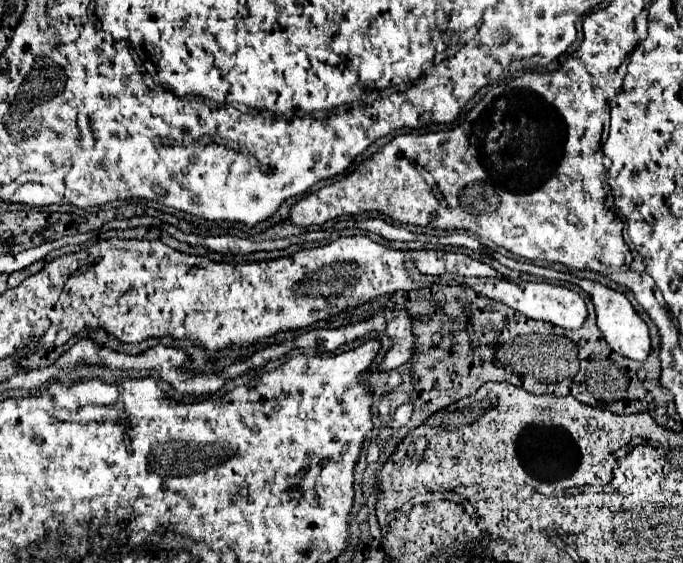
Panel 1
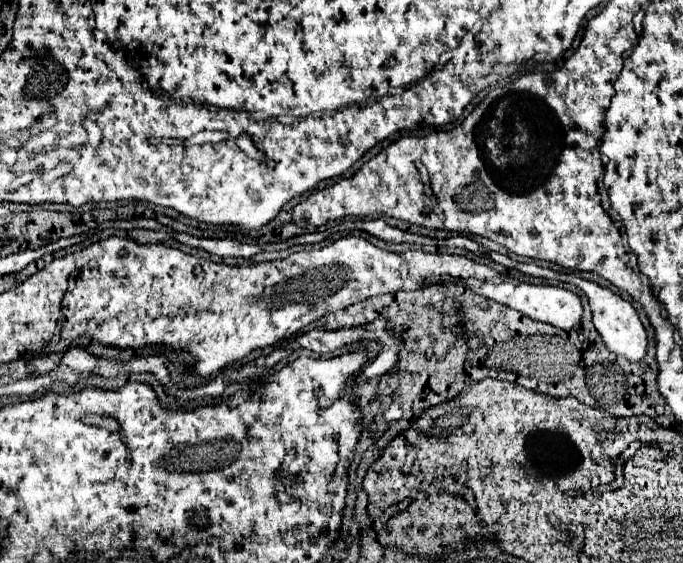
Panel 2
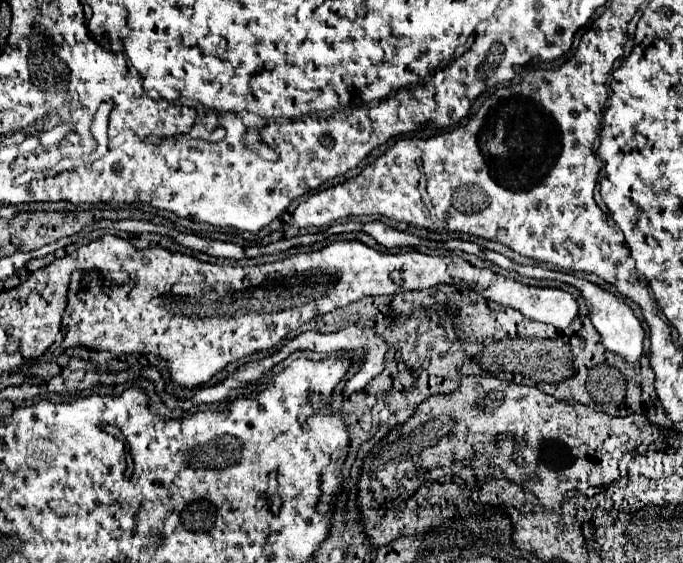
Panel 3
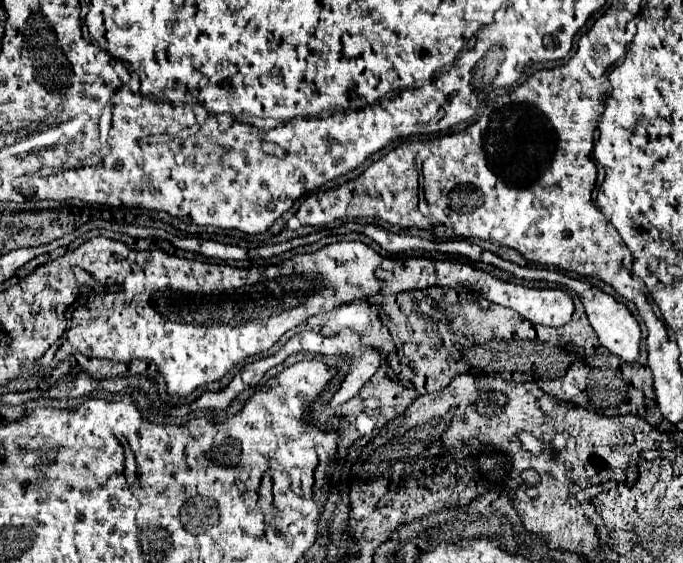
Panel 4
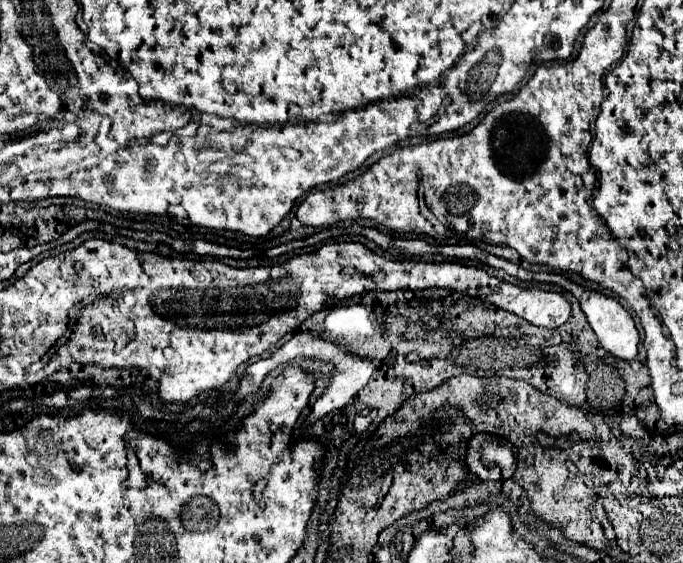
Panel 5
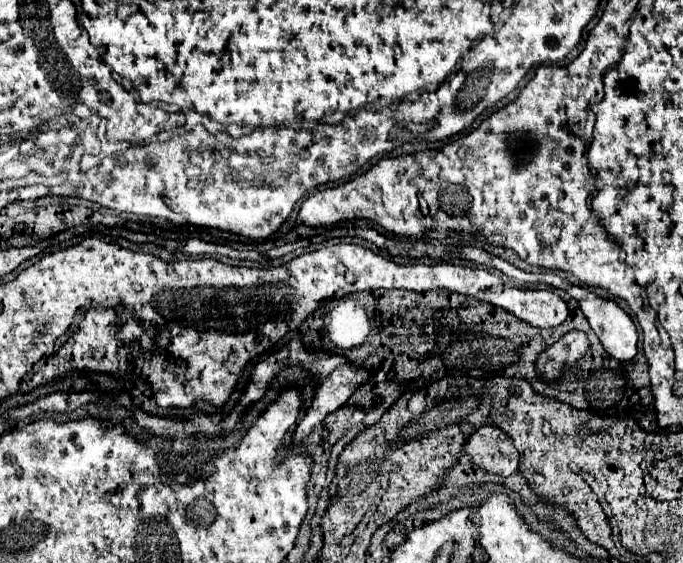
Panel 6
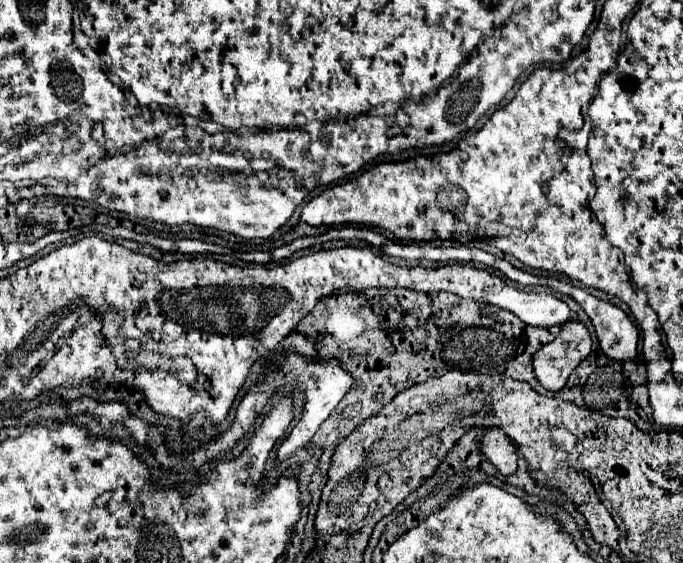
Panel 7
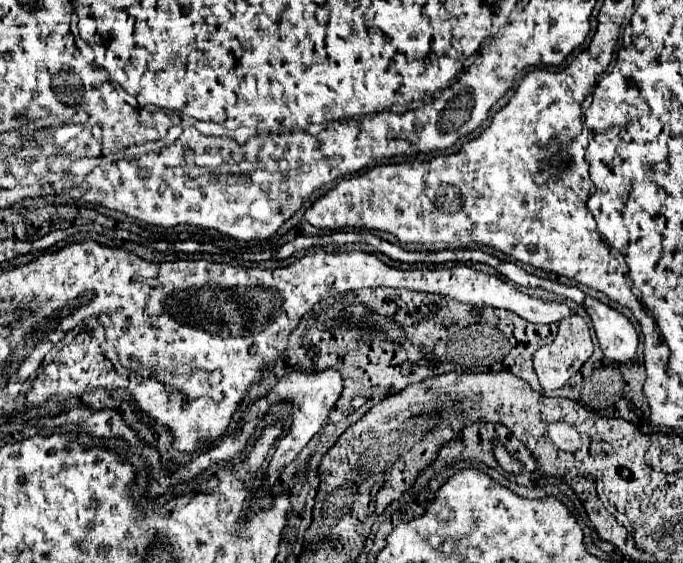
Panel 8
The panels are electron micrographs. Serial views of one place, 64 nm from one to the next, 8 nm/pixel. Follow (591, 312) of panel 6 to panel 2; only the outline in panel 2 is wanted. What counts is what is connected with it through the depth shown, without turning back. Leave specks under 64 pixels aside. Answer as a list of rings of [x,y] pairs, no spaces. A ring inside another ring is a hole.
[[[490,252],[490,260],[494,260],[496,264],[502,264],[502,266],[506,266],[506,268],[516,268],[516,270],[520,270],[520,272],[526,274],[526,276],[536,276],[536,278],[546,278],[546,280],[560,280],[560,282],[570,282],[570,284],[578,286],[578,288],[586,294],[586,298],[588,298],[588,302],[590,302],[592,316],[594,316],[594,326],[596,326],[596,330],[600,332],[600,336],[602,336],[606,348],[608,348],[610,352],[614,352],[614,354],[620,354],[620,356],[628,358],[630,362],[642,360],[642,358],[646,356],[648,336],[646,336],[646,330],[644,330],[644,326],[642,326],[642,322],[640,322],[636,310],[632,308],[630,302],[622,300],[622,298],[620,298],[618,294],[614,294],[612,290],[602,288],[602,286],[598,286],[598,284],[594,284],[594,282],[588,282],[588,280],[584,280],[584,278],[578,278],[578,276],[574,276],[574,274],[556,272],[556,270],[542,268],[542,266],[536,266],[536,264],[520,264],[520,262],[514,262],[514,260],[508,258],[508,256],[498,254],[498,252]]]

